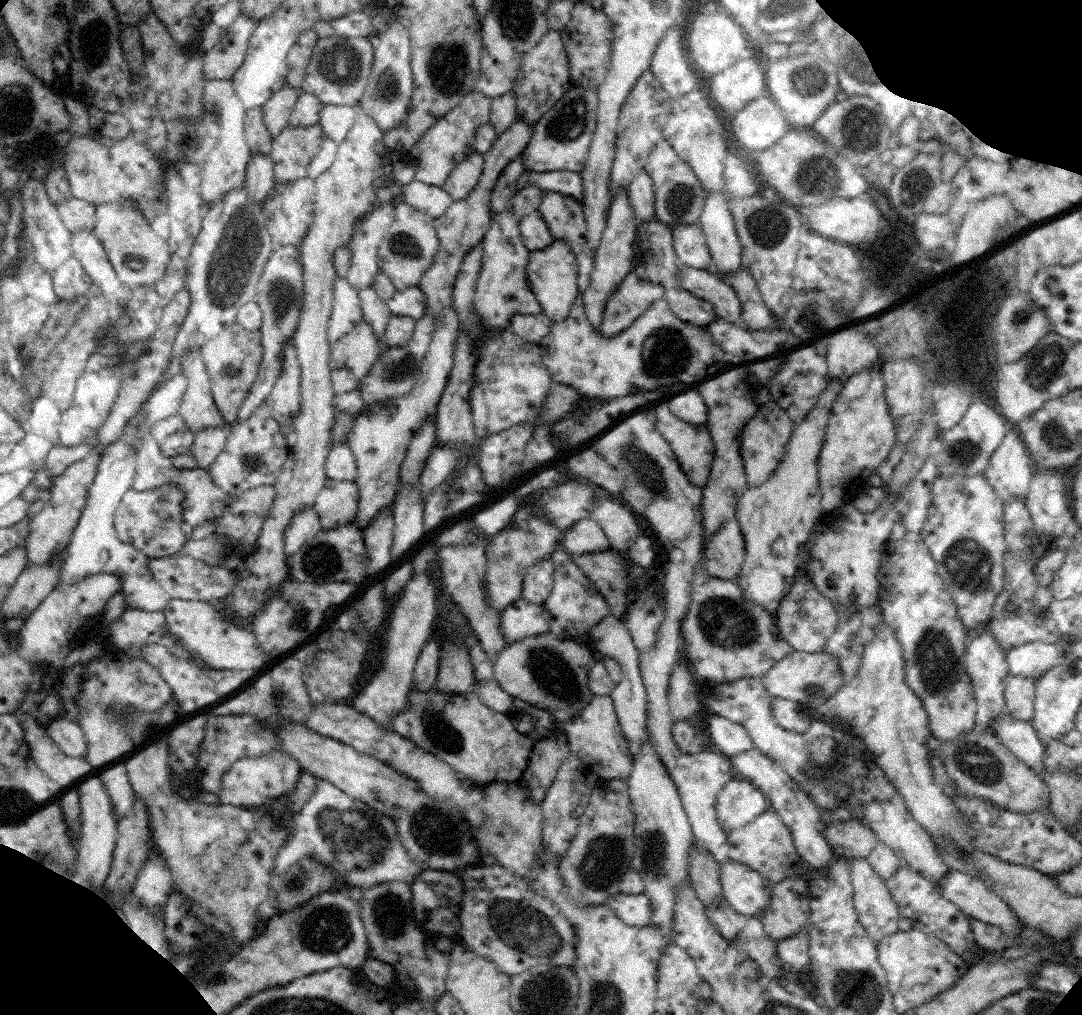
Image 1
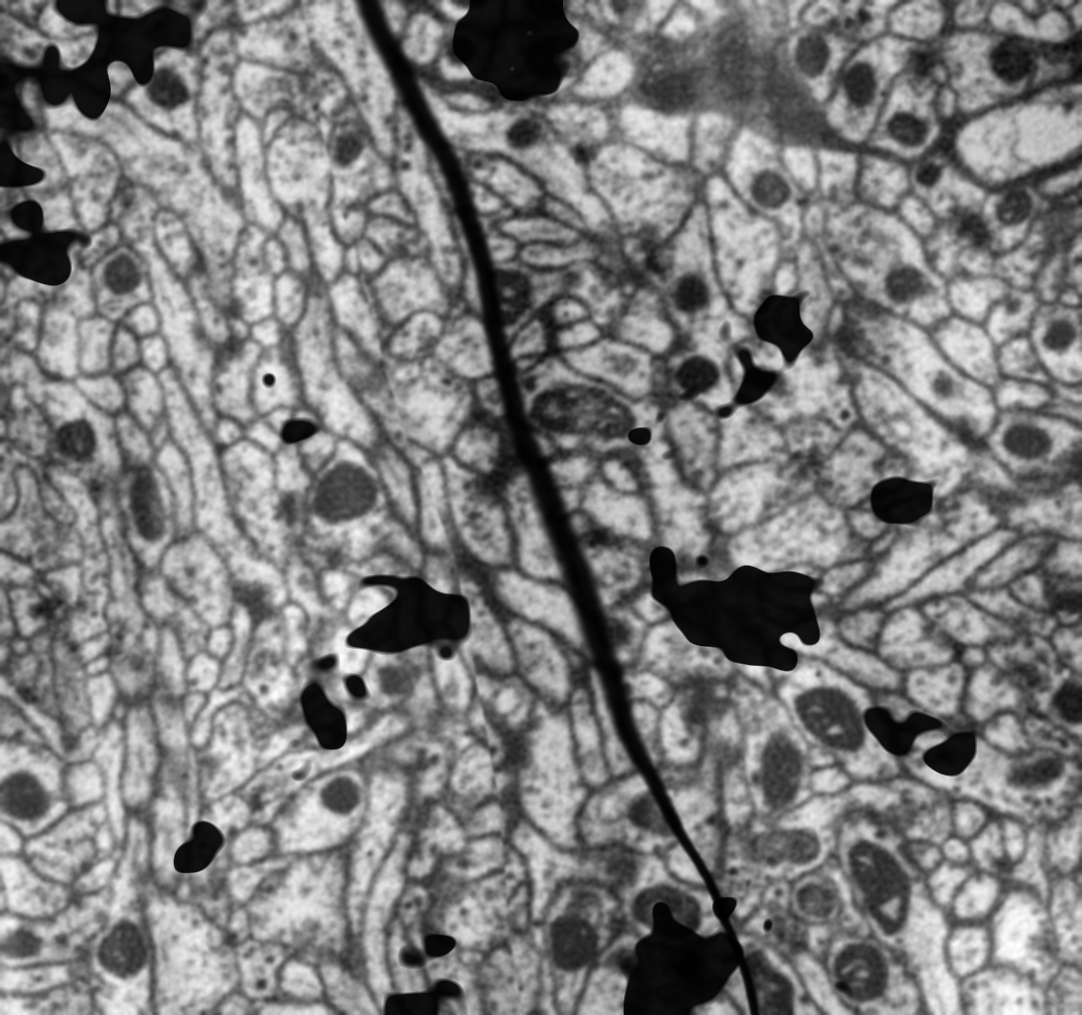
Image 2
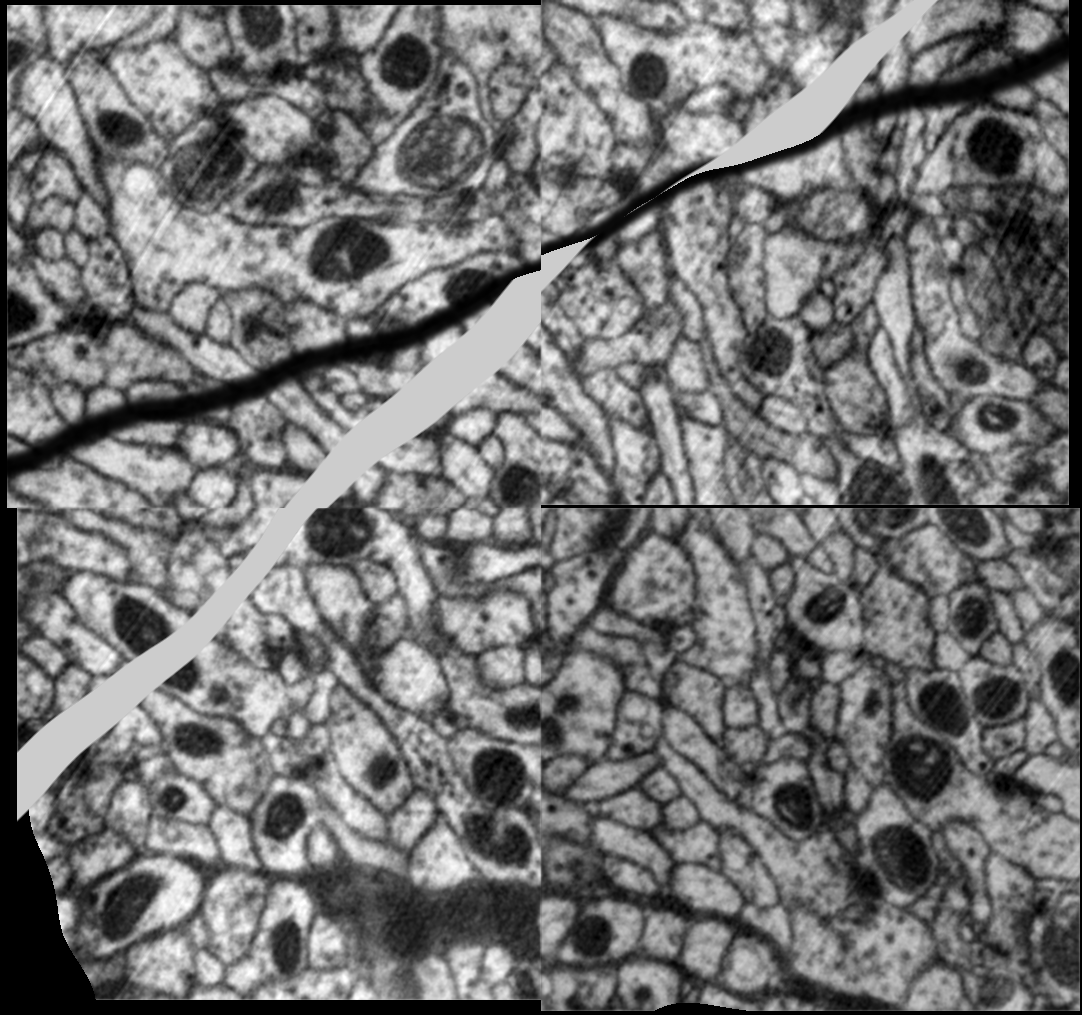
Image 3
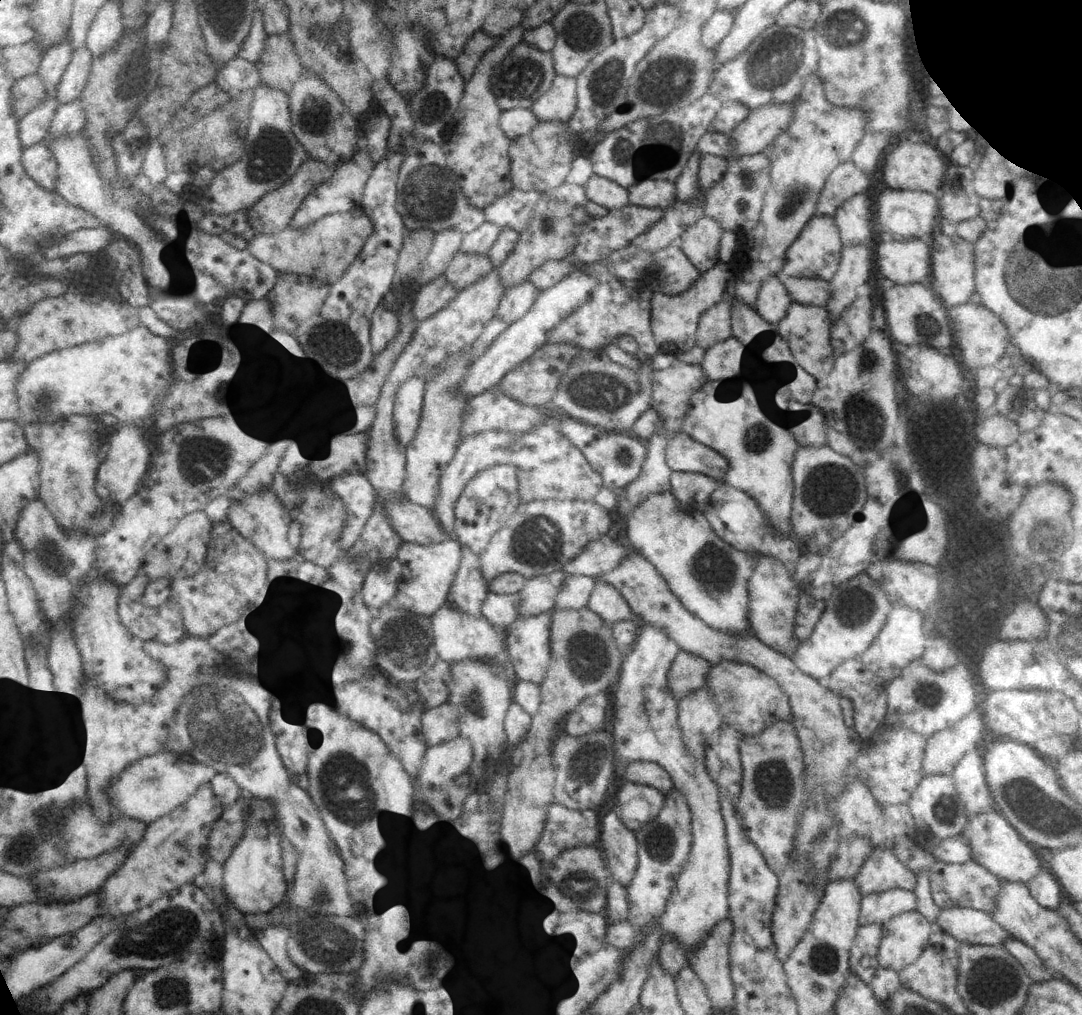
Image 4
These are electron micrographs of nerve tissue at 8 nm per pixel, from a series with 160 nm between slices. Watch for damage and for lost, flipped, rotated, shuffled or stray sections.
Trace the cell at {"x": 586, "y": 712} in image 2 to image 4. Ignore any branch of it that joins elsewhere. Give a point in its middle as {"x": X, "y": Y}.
{"x": 380, "y": 585}

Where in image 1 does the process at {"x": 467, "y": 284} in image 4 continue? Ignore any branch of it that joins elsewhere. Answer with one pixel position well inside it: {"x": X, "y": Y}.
{"x": 346, "y": 314}

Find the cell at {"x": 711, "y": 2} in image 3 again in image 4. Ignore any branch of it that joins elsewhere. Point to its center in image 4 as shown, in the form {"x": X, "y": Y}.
{"x": 2, "y": 443}

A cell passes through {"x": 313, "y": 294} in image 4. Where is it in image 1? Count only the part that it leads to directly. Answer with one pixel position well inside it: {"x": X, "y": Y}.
{"x": 198, "y": 411}

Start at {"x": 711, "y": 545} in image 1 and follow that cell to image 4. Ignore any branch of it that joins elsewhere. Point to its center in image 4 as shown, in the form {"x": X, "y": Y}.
{"x": 688, "y": 673}

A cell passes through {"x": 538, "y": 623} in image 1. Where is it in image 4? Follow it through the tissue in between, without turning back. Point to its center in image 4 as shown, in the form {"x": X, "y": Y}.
{"x": 500, "y": 611}

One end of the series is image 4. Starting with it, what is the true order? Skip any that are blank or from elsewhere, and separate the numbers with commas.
4, 3, 1, 2

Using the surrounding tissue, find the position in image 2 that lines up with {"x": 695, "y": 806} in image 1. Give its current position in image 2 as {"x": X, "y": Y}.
{"x": 832, "y": 651}

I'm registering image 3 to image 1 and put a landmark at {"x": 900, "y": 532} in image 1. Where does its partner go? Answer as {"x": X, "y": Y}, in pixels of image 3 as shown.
{"x": 281, "y": 722}

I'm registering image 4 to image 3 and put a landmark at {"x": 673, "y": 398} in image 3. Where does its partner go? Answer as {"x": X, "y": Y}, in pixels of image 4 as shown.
{"x": 398, "y": 407}

